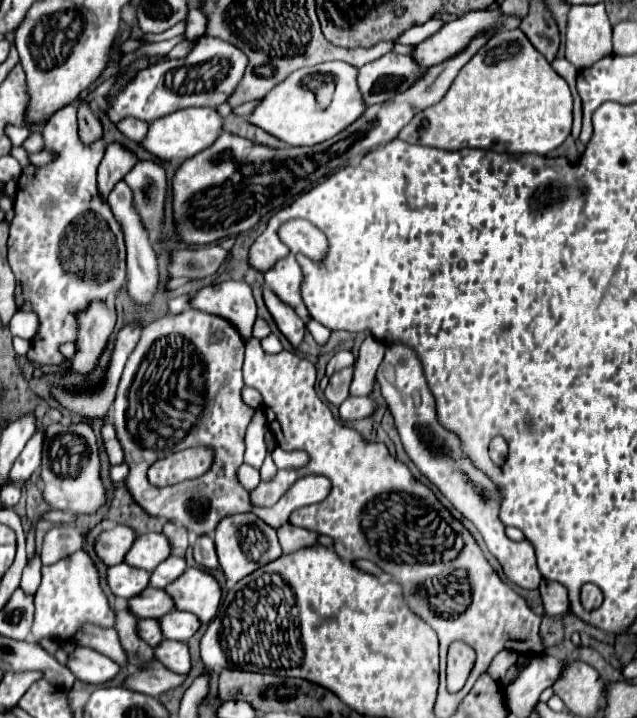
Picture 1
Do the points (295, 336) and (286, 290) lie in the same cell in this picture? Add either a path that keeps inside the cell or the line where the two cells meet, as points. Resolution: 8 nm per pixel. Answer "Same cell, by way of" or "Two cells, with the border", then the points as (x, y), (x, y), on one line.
Two cells, with the border (264, 285), (271, 288), (285, 304), (291, 306), (300, 319), (303, 320), (304, 324), (306, 324)

